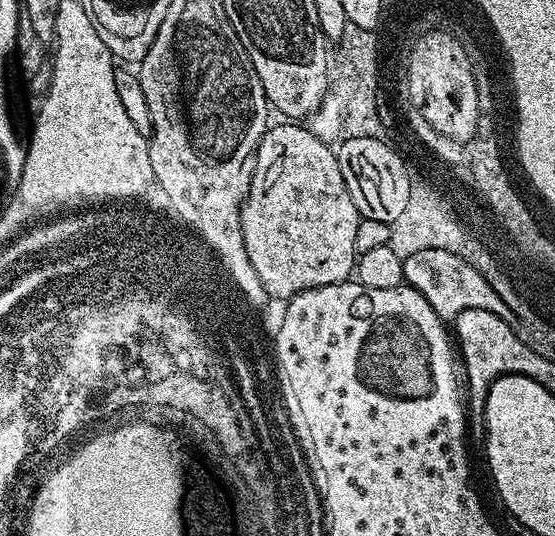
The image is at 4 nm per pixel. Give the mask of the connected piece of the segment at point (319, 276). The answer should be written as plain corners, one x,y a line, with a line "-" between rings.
280,121
280,124
269,126
268,132
260,138
260,144
254,156
254,162
251,164
252,180
248,196
240,205
240,221
242,229
242,254
250,257
250,265
254,265
254,273
258,273
258,281
262,281
265,296
272,295
280,301
290,300
290,293
298,294
298,289
292,287
301,287
304,291
309,291
315,287
325,287
331,283
345,282
353,274
356,266
356,246
354,245
354,236
358,234
358,225
362,218
360,211
354,205
350,193
346,189
346,181
342,181
342,169
338,169
336,152
329,144
324,143
307,126
301,125
296,121

